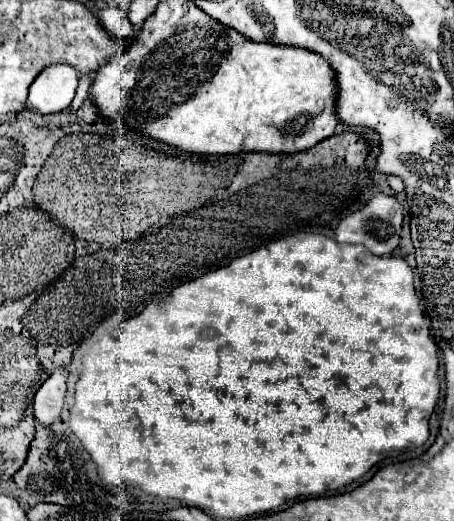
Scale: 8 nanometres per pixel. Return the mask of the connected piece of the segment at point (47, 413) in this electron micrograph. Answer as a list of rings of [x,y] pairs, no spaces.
[[[61,370],[53,372],[37,390],[35,394],[35,418],[49,426],[63,410],[63,396],[65,396],[65,376]]]

